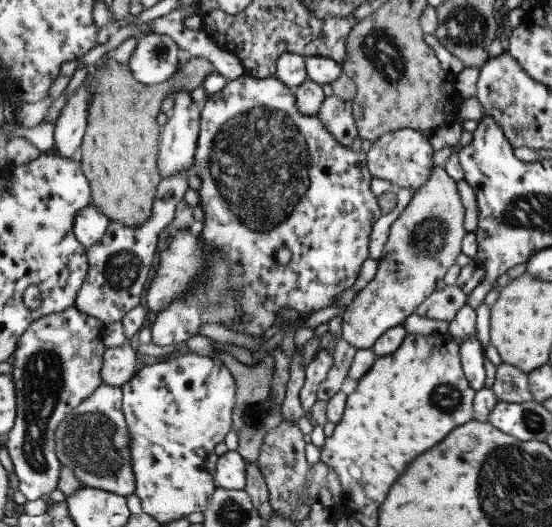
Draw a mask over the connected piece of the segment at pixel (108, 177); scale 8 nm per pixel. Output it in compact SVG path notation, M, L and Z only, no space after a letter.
M192 53L189 57L185 57L185 62L181 64L181 67L178 70L178 80L174 79L167 80L167 82L156 84L156 85L145 85L141 83L134 76L133 71L131 70L131 66L128 63L124 64L123 62L119 62L115 60L113 56L108 56L107 60L105 60L105 66L103 68L95 68L93 72L89 72L94 76L94 87L92 87L92 101L90 101L90 109L88 109L88 128L86 134L84 136L83 144L81 146L81 150L79 153L79 158L83 165L84 174L88 177L88 180L91 182L91 190L92 190L92 198L95 206L99 206L101 212L106 213L112 221L120 221L126 225L130 225L130 227L138 227L138 225L144 225L146 221L148 221L148 217L152 216L152 211L154 211L155 199L157 198L157 192L159 190L160 183L163 182L163 176L160 174L160 147L162 143L162 131L160 124L158 124L158 114L162 112L162 102L176 92L176 88L180 88L180 90L196 90L198 86L203 86L204 81L208 78L208 75L212 74L212 72L216 71L215 67L212 65L210 60L206 58L200 57L197 53Z

